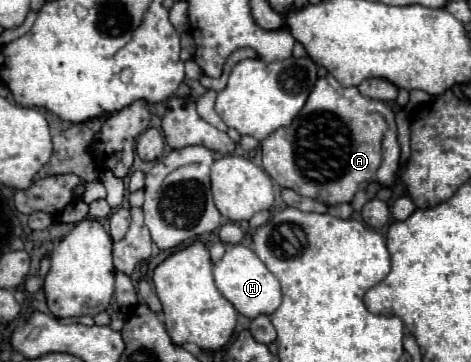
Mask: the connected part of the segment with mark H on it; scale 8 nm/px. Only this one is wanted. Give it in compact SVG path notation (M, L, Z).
M232 244L226 248L226 254L214 264L214 282L220 294L242 314L248 318L256 318L260 314L270 316L282 302L280 284L274 274L264 266L264 262L254 254L254 250L244 244Z

